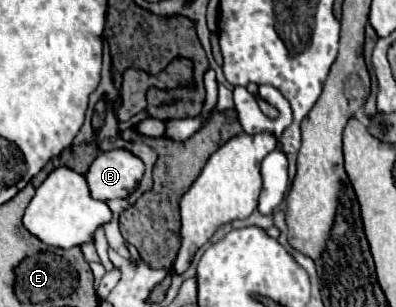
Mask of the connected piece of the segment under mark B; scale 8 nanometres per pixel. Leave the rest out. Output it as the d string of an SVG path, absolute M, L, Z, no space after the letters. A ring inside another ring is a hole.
M114 149L100 153L88 173L86 181L90 187L90 195L98 201L108 199L124 199L132 193L142 179L144 163L124 149Z

